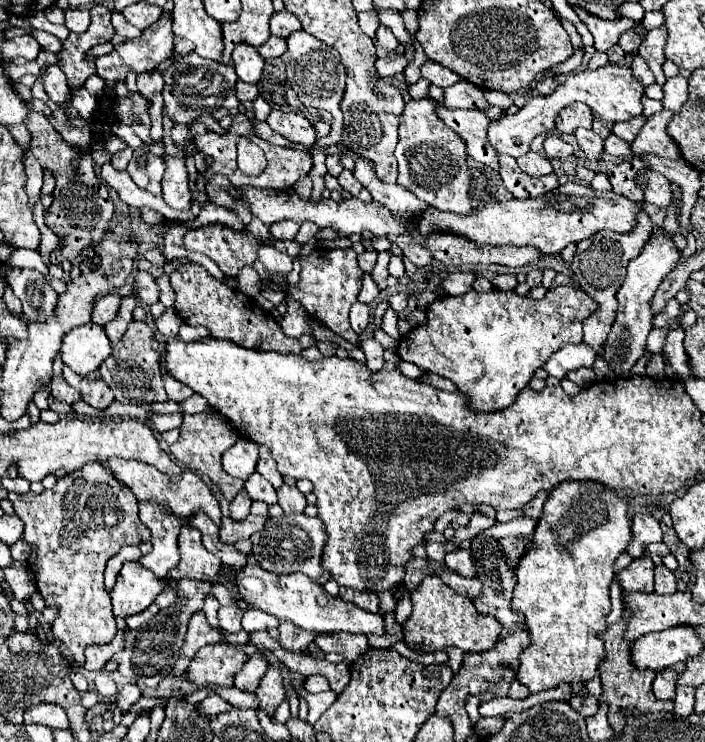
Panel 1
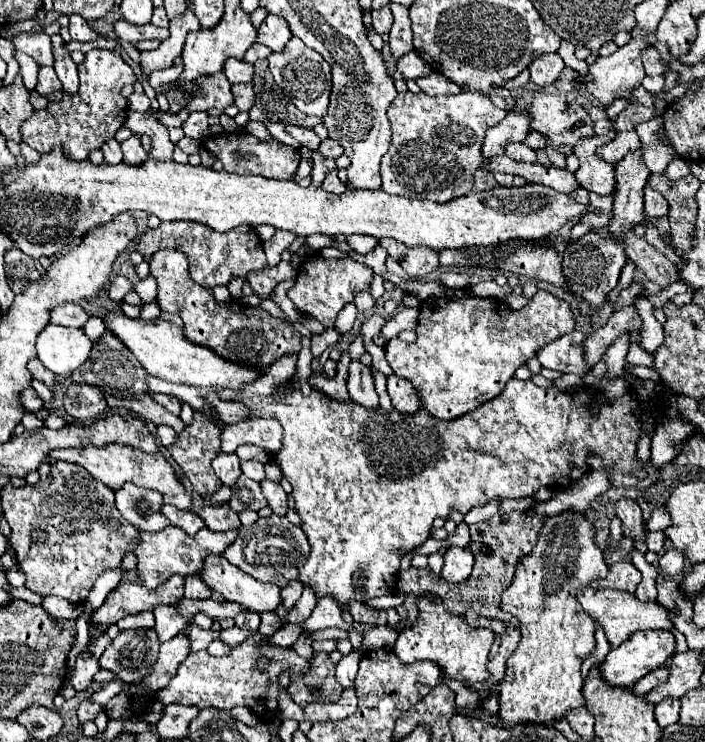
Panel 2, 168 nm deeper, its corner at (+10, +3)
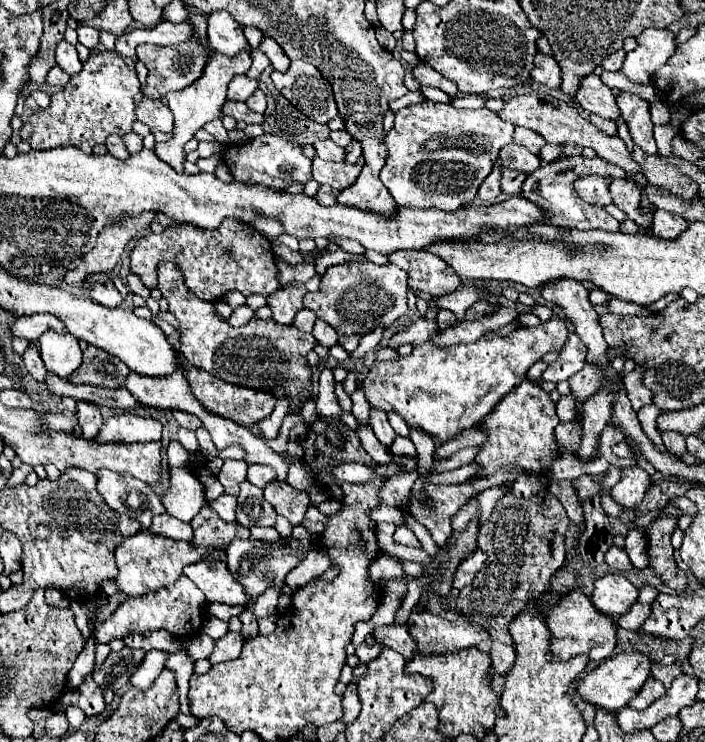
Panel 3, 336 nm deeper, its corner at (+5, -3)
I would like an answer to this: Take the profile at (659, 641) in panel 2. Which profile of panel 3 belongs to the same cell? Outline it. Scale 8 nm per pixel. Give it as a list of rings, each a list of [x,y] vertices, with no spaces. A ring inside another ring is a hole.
[[[618,653],[618,655],[602,661],[584,679],[580,679],[576,691],[582,697],[582,701],[586,701],[598,709],[616,713],[642,689],[644,681],[650,677],[650,667],[652,667],[650,659],[644,657],[642,653]]]

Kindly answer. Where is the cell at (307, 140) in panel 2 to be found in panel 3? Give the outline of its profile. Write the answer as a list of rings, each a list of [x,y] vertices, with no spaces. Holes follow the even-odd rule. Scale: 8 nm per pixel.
[[[324,139],[324,141],[316,141],[316,155],[324,161],[344,161],[344,149],[338,147],[334,141]]]

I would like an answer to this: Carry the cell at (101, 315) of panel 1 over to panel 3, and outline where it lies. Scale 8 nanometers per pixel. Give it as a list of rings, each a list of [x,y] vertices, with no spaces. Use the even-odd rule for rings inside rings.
[[[38,313],[38,315],[14,319],[14,323],[10,327],[10,333],[12,333],[12,337],[22,337],[22,339],[34,343],[48,329],[66,331],[66,327],[54,315],[50,315],[50,313]]]

